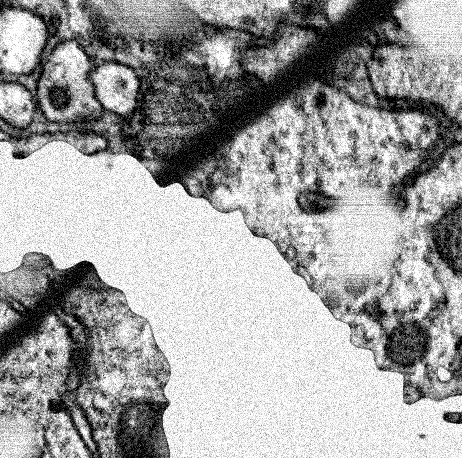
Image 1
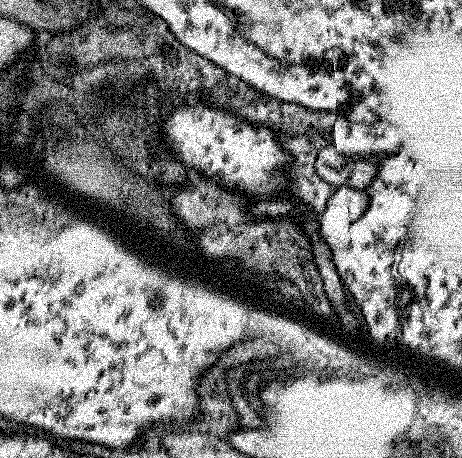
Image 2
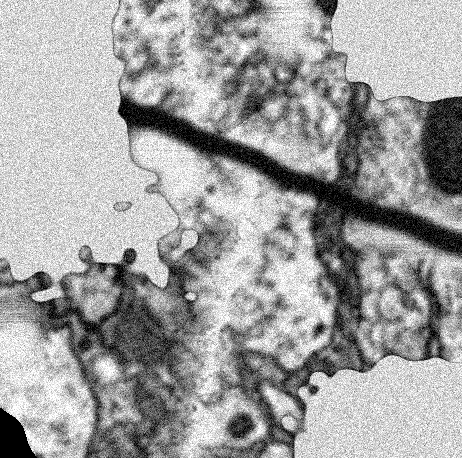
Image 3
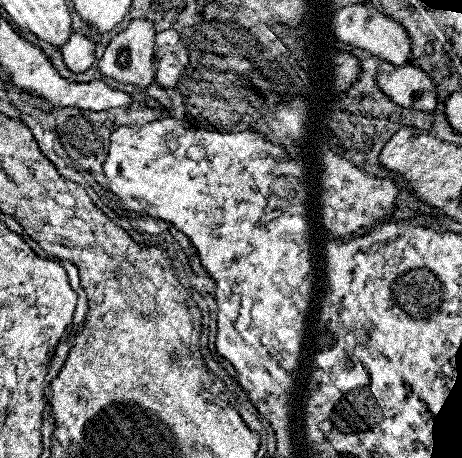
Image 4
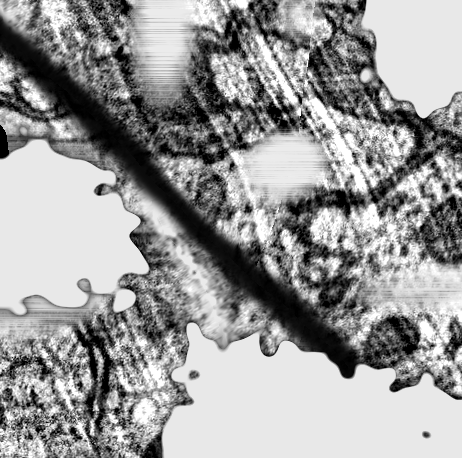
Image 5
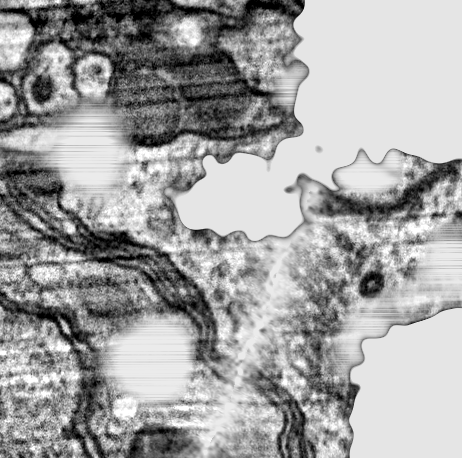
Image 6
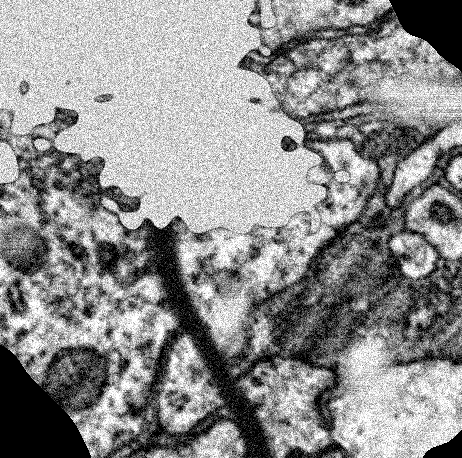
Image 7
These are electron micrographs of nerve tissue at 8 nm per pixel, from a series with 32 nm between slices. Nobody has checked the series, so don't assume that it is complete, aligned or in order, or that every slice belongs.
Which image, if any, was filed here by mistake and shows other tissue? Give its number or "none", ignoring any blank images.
2

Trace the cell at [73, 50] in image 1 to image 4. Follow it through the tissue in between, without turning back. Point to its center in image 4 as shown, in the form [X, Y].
[129, 59]

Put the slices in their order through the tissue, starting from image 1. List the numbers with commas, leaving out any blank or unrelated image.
1, 6, 7, 5, 3, 4

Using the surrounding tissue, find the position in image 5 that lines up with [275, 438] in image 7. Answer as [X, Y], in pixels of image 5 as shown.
[296, 70]

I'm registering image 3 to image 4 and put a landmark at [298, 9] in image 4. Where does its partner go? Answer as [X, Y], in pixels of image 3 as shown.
[102, 361]

